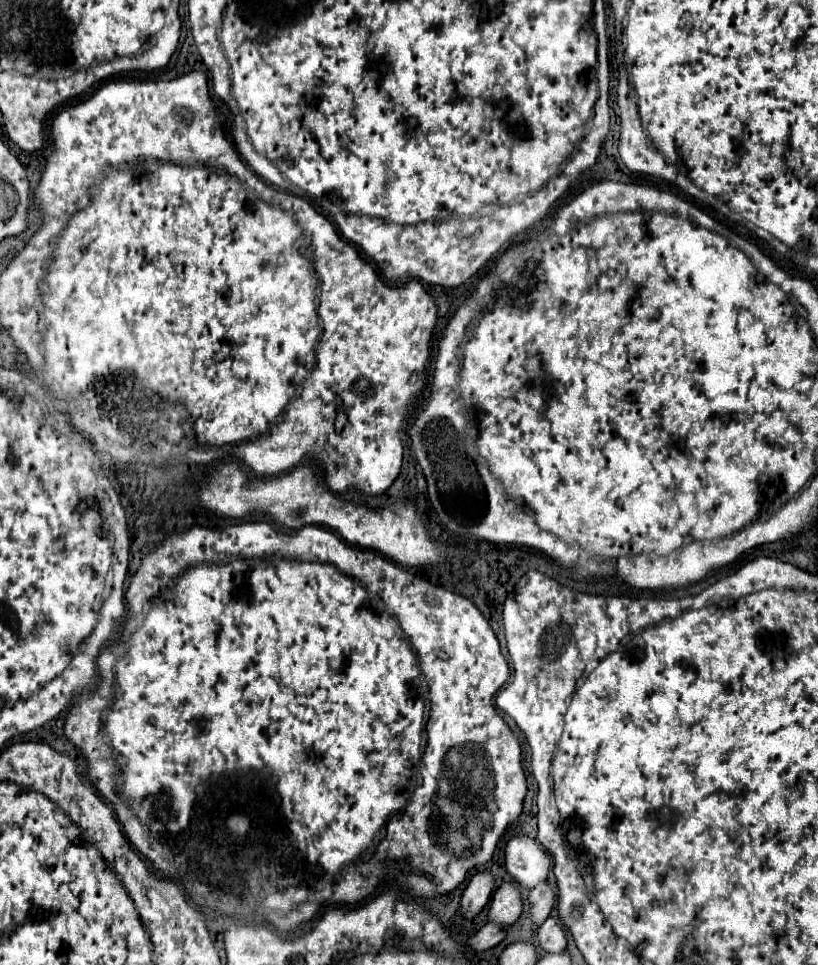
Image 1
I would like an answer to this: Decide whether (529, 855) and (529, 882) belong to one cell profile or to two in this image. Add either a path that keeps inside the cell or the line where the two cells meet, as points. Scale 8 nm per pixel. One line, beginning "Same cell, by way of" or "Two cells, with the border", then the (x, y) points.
Same cell, by way of (531, 869)

